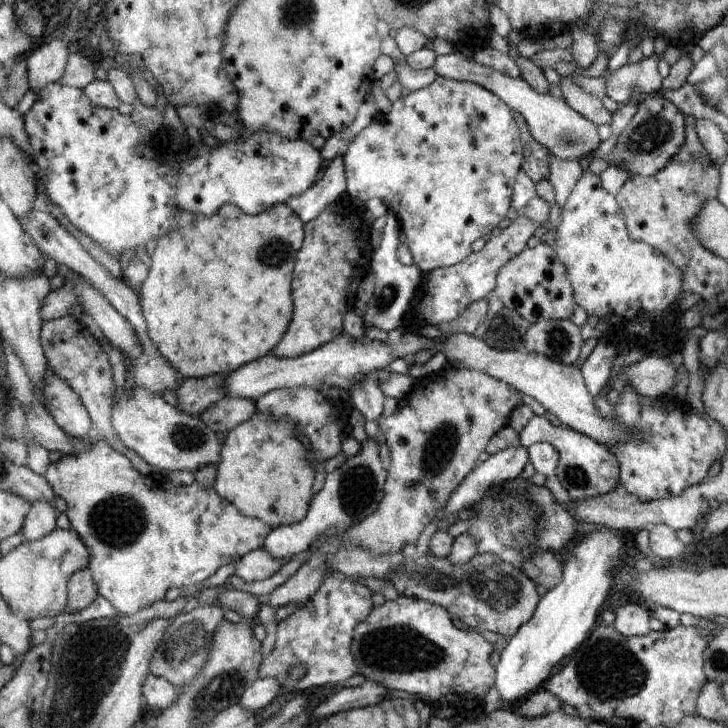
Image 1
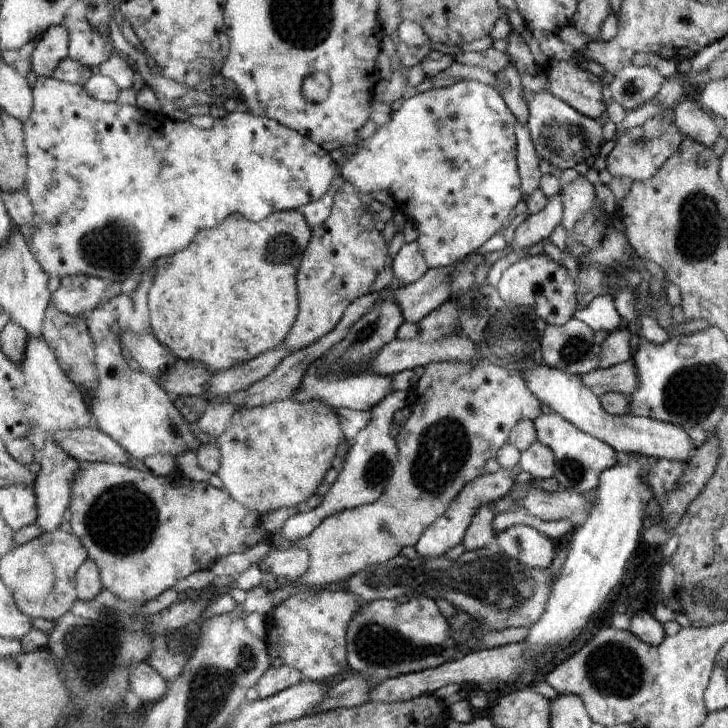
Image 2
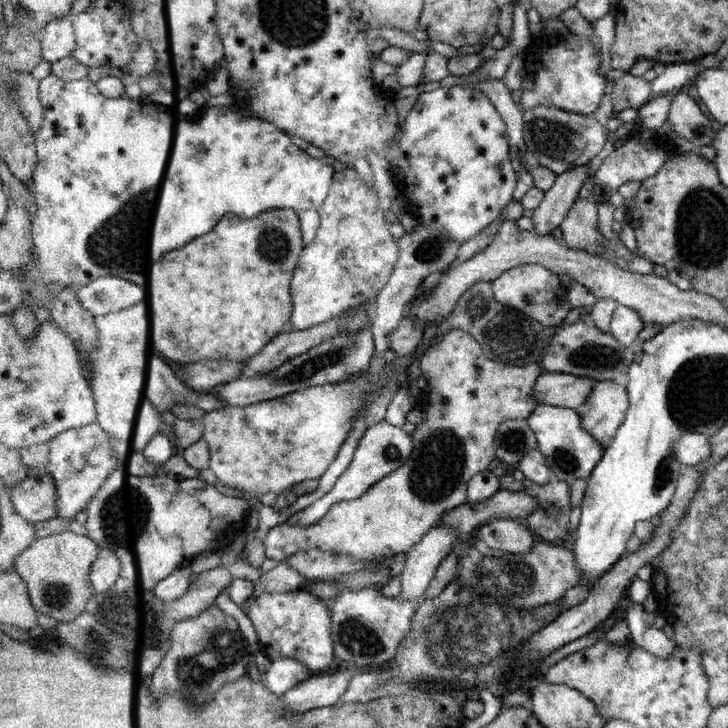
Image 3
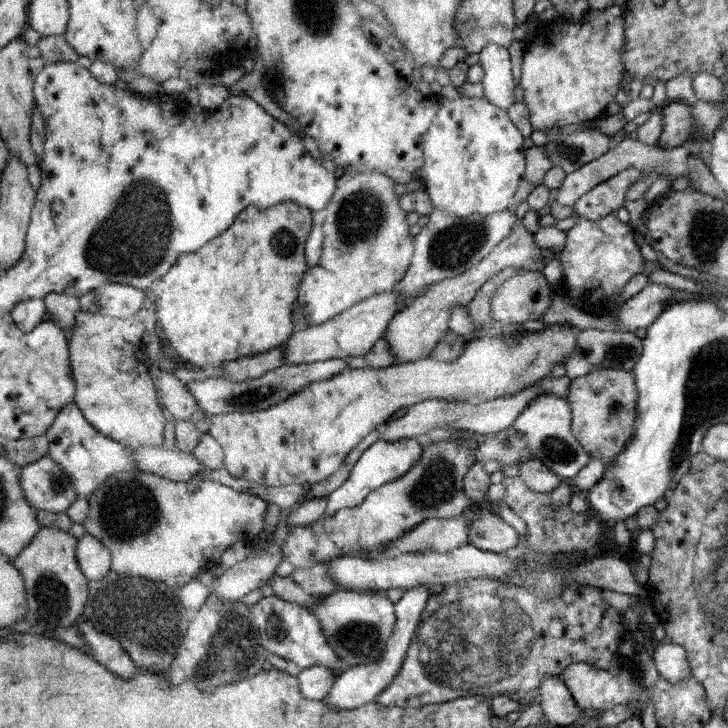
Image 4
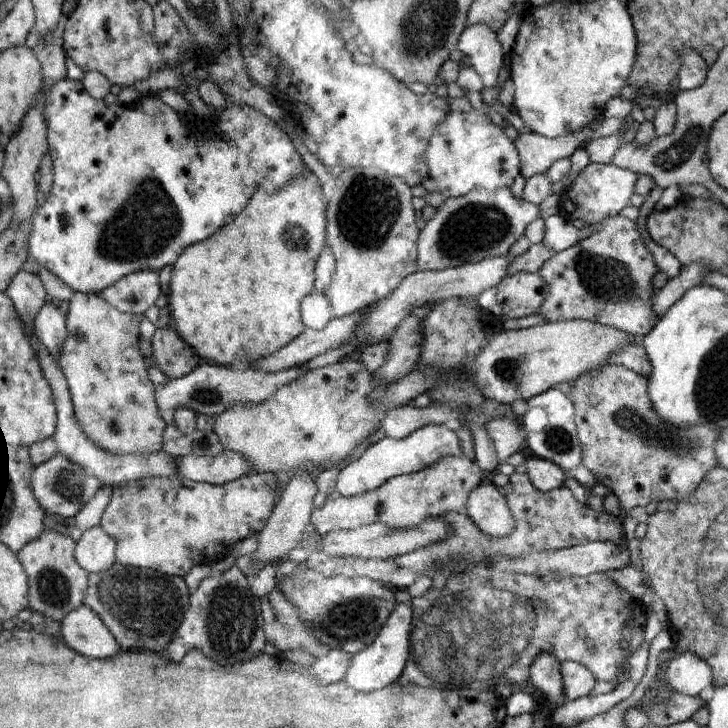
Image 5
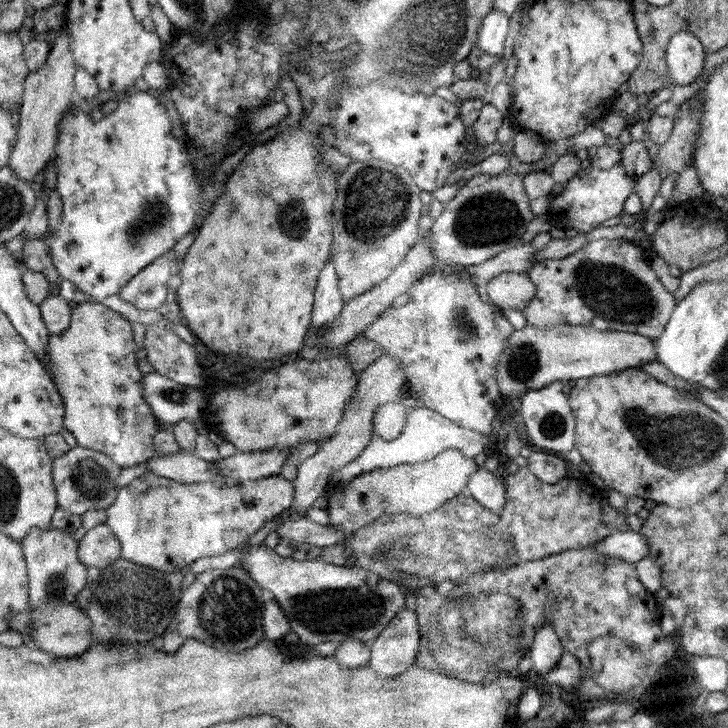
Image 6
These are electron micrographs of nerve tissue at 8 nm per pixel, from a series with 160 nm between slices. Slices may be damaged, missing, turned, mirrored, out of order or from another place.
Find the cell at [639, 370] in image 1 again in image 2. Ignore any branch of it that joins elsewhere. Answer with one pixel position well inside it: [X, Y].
[623, 379]

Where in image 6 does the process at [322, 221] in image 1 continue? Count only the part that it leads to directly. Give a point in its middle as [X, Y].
[378, 206]

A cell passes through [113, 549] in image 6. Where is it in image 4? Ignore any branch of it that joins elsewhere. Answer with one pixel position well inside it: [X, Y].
[95, 559]

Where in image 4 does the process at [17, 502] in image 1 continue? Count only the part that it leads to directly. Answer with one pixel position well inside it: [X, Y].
[49, 488]

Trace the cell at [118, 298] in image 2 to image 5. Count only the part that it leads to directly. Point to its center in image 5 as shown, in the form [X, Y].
[115, 405]

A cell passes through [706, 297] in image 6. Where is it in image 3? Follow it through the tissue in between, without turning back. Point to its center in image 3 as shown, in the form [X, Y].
[692, 378]

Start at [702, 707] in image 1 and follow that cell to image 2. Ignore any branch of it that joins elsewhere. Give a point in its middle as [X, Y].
[721, 695]

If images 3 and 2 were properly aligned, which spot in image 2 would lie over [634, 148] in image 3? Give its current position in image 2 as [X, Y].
[637, 148]

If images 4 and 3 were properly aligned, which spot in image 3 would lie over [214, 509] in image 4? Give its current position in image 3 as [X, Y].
[203, 506]

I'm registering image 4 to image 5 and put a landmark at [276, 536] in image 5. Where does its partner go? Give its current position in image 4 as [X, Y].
[274, 543]

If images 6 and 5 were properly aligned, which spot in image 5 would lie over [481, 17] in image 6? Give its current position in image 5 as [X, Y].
[473, 18]

